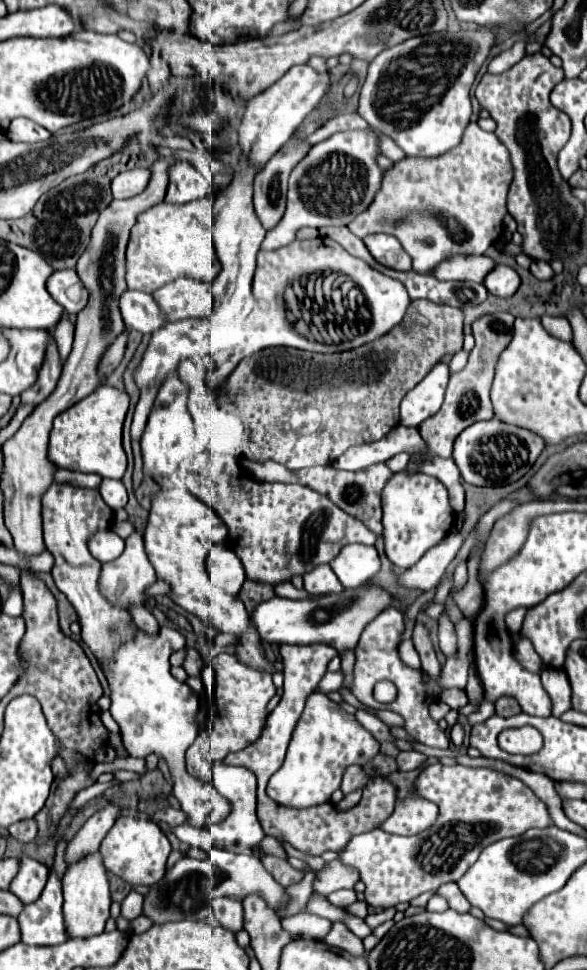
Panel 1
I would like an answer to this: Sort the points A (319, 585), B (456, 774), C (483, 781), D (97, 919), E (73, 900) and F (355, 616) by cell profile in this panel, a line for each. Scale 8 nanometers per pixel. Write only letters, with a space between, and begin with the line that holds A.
A
B C
D E
F

